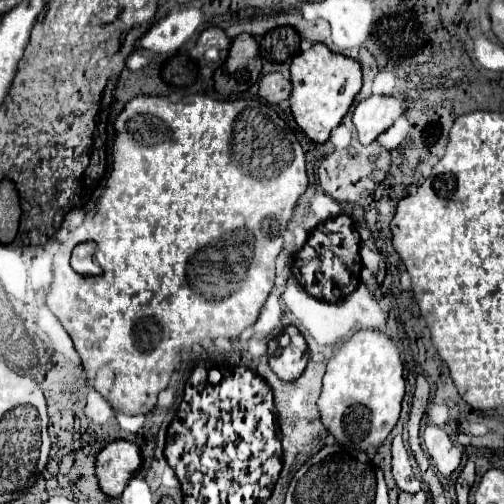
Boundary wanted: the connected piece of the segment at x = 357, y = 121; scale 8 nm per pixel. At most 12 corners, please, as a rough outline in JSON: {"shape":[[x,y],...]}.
{"shape":[[370,95],[354,109],[362,145],[404,113],[404,99]]}

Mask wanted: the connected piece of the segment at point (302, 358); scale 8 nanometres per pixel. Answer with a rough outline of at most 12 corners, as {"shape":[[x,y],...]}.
{"shape":[[294,325],[288,351],[270,351],[270,367],[282,381],[296,381],[306,367],[308,345]]}

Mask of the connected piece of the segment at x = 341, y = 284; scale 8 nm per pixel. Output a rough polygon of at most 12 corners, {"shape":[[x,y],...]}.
{"shape":[[350,215],[320,223],[296,253],[304,291],[328,303],[358,287]]}

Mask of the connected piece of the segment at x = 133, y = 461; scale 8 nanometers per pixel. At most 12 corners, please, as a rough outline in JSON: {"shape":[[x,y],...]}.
{"shape":[[110,441],[96,457],[100,489],[120,497],[142,463],[140,449]]}

